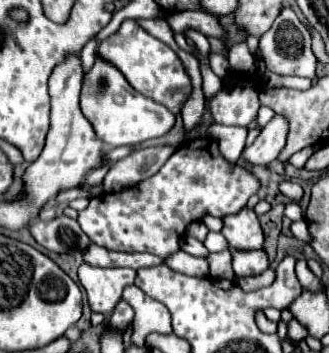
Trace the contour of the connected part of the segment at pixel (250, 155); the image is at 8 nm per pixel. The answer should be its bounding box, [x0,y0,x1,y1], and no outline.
[241,116,287,166]

